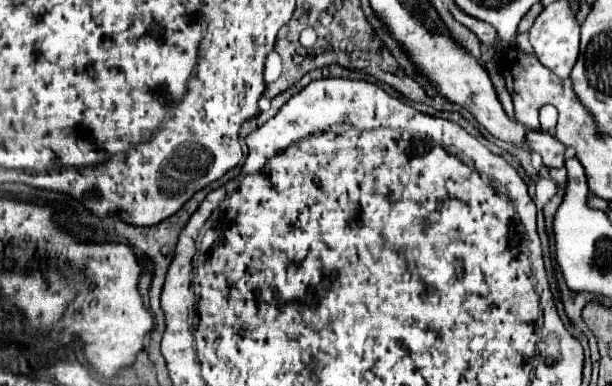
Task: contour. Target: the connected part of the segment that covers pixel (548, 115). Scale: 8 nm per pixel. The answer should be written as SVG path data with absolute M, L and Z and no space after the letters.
M544 105L542 111L540 111L540 123L542 123L542 129L552 129L556 126L558 118L557 109L552 105Z

